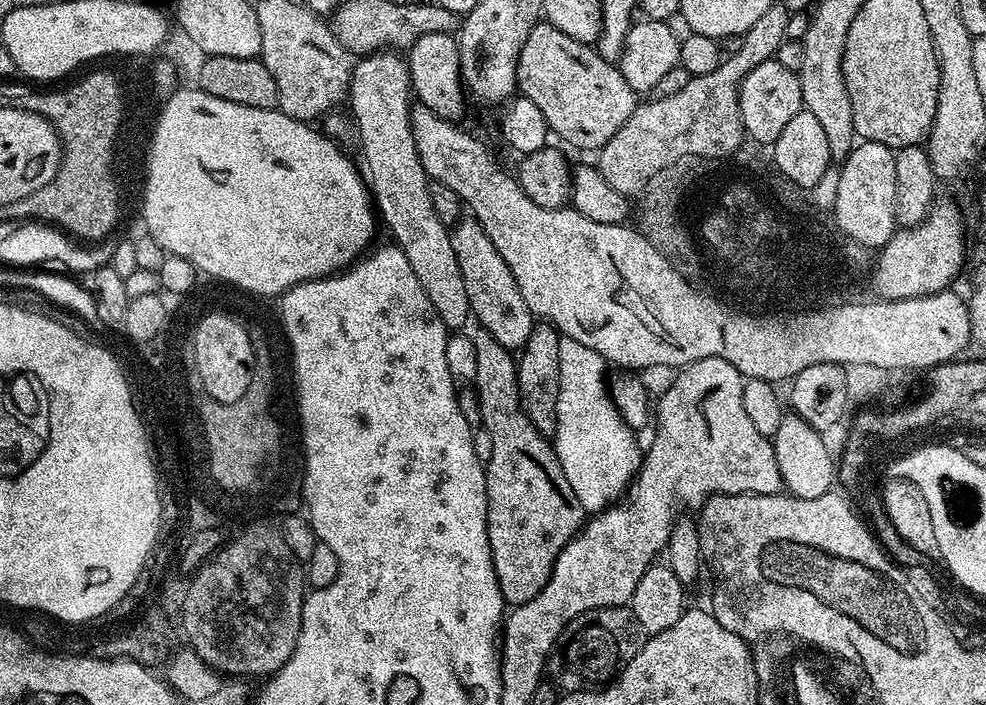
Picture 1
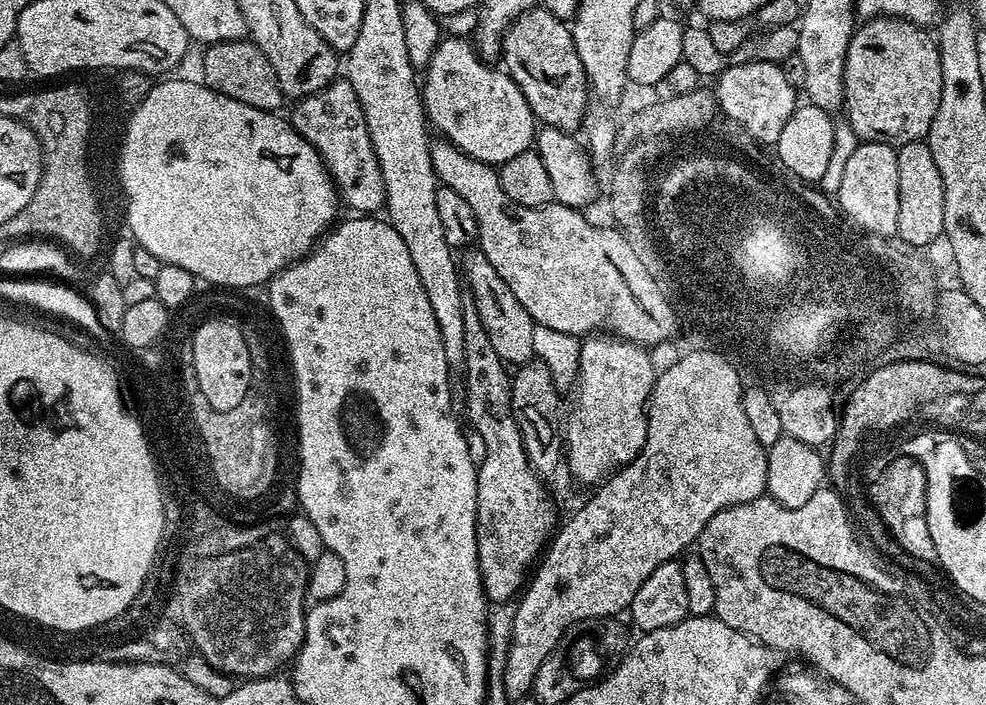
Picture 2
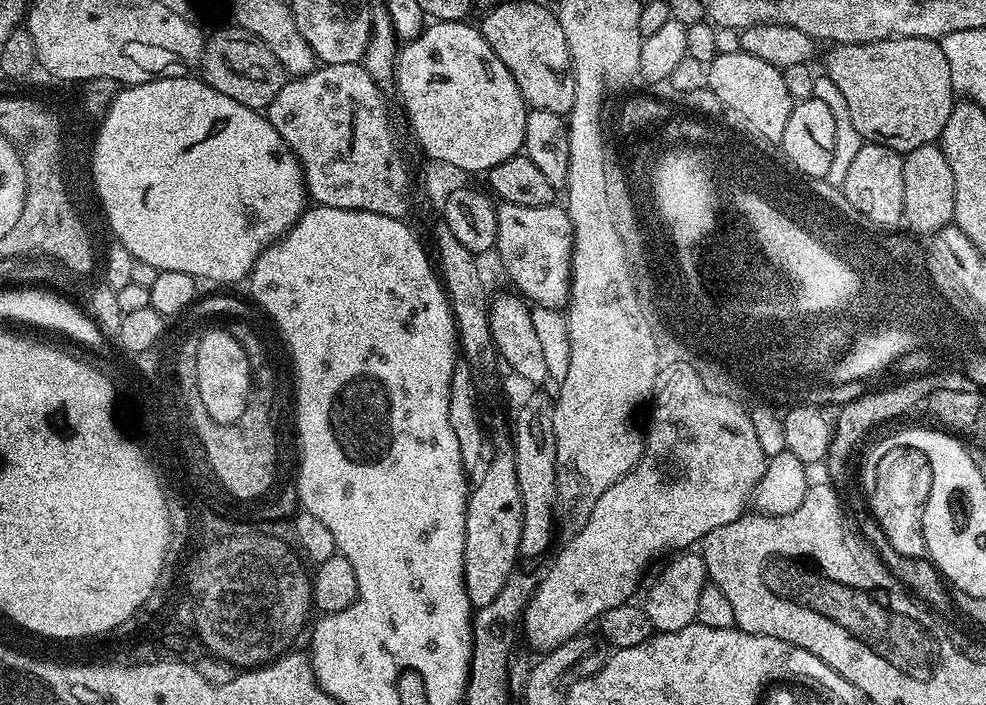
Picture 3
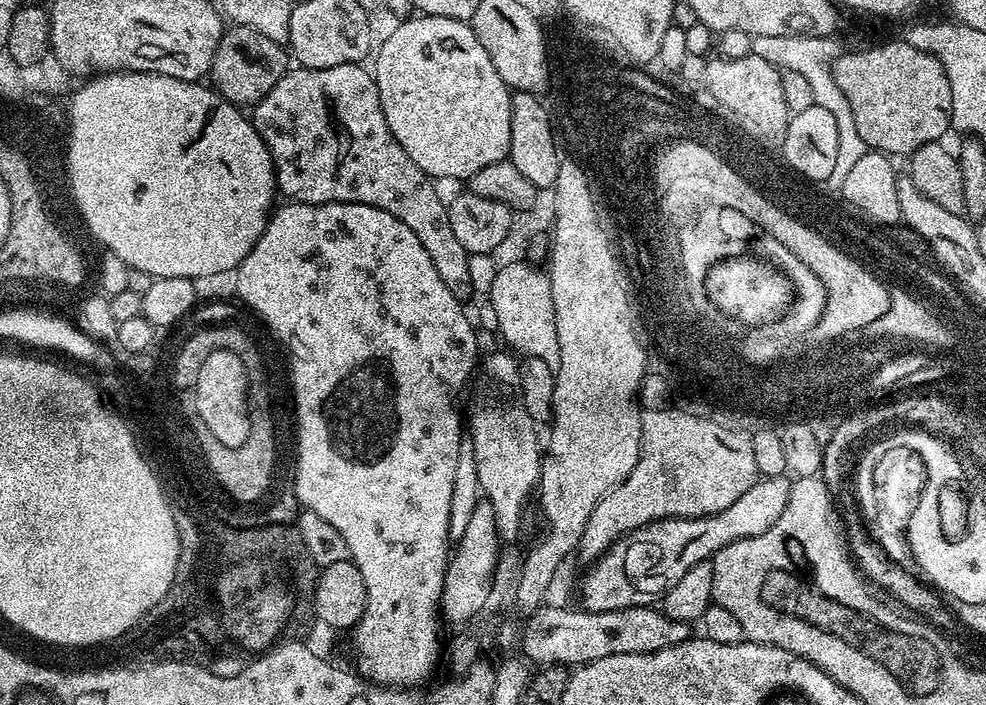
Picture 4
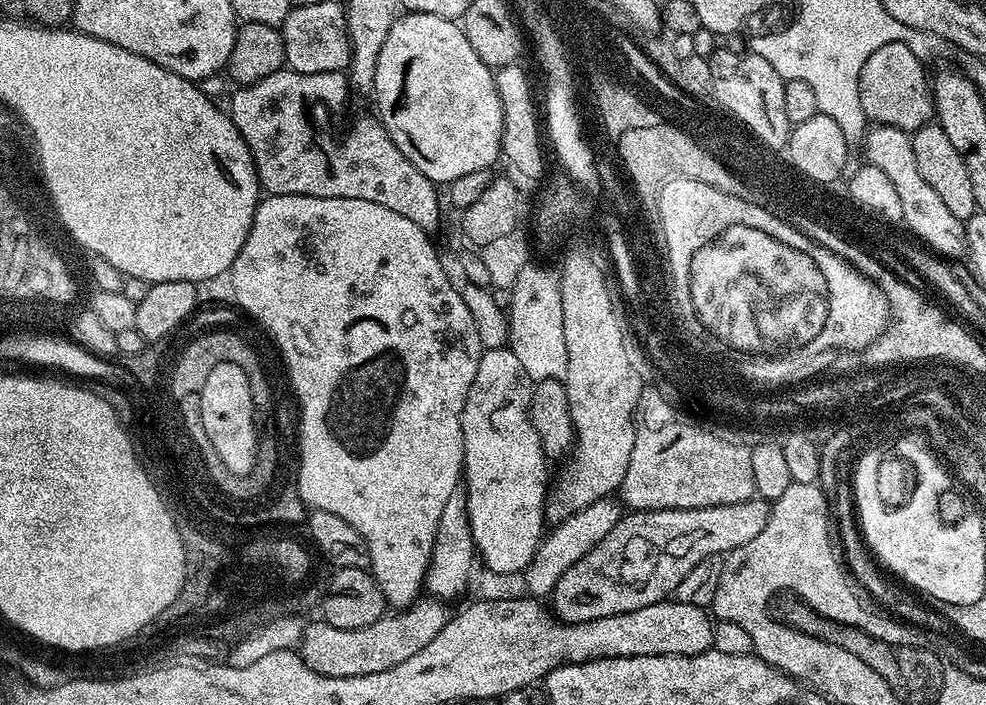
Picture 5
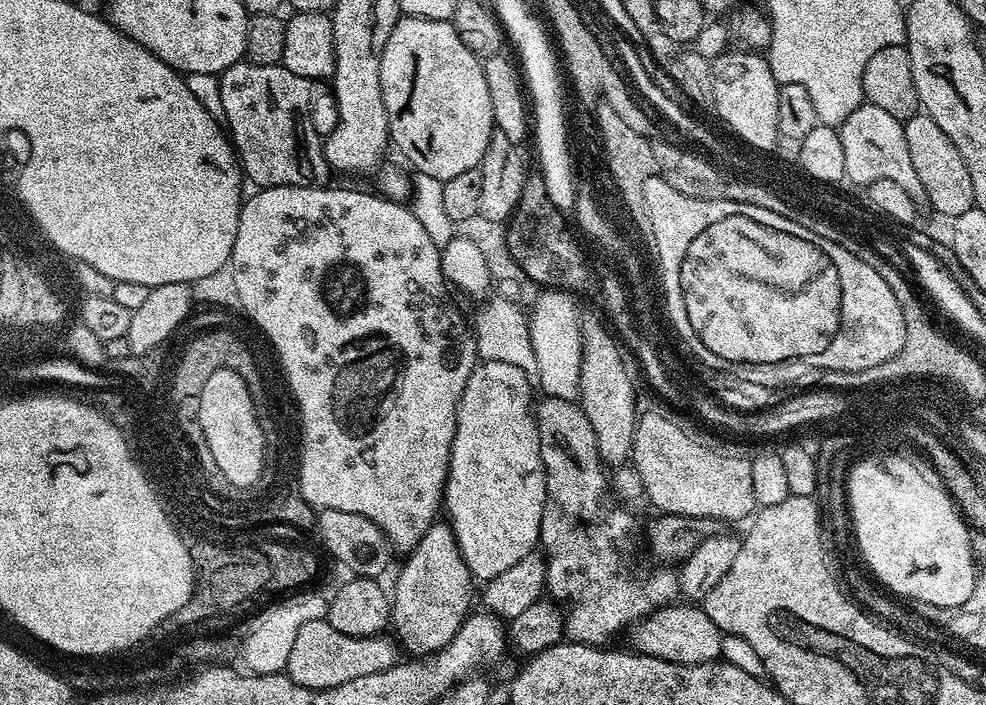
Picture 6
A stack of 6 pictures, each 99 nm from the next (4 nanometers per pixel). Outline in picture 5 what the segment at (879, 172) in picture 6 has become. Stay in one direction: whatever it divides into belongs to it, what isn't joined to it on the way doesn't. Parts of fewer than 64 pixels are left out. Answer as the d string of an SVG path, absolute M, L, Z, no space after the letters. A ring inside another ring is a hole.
M872 126L865 131L862 141L864 147L863 159L869 164L878 166L890 178L898 198L902 202L903 227L907 229L921 245L927 246L936 256L949 258L963 257L966 253L966 230L964 221L954 218L938 193L922 179L922 173L918 171L918 165L914 158L914 146L909 133L894 126Z

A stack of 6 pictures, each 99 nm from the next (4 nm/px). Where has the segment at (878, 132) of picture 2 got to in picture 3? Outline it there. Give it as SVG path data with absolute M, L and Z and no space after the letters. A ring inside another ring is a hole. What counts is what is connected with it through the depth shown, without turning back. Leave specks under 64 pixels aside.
M895 36L889 40L869 44L838 44L827 50L827 83L838 86L842 98L846 98L854 130L858 130L861 141L890 146L890 150L901 154L918 150L918 146L939 141L942 130L946 130L946 121L950 118L950 110L954 103L950 62L940 43L926 38Z

